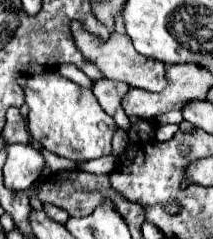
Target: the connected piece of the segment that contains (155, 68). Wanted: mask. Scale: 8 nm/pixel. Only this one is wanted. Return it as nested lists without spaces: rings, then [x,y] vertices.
[[[74,23],[72,31],[74,31],[74,41],[76,41],[78,49],[82,51],[82,55],[86,59],[90,59],[92,63],[96,63],[108,79],[126,81],[132,87],[138,87],[138,89],[144,89],[144,91],[154,91],[154,93],[160,93],[166,87],[166,65],[158,63],[156,59],[148,59],[144,55],[138,55],[136,49],[130,43],[128,35],[114,33],[114,37],[110,37],[108,41],[102,41],[98,37],[90,35],[80,23]]]

